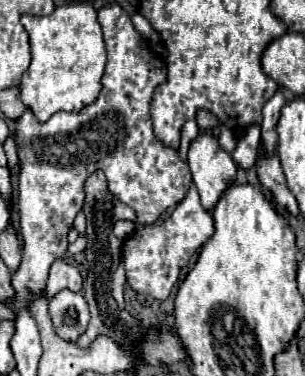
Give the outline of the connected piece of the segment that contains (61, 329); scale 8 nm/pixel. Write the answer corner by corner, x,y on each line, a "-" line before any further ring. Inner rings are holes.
62,290
48,298
48,312
54,322
54,330
64,340
76,340
88,326
88,304
82,292

